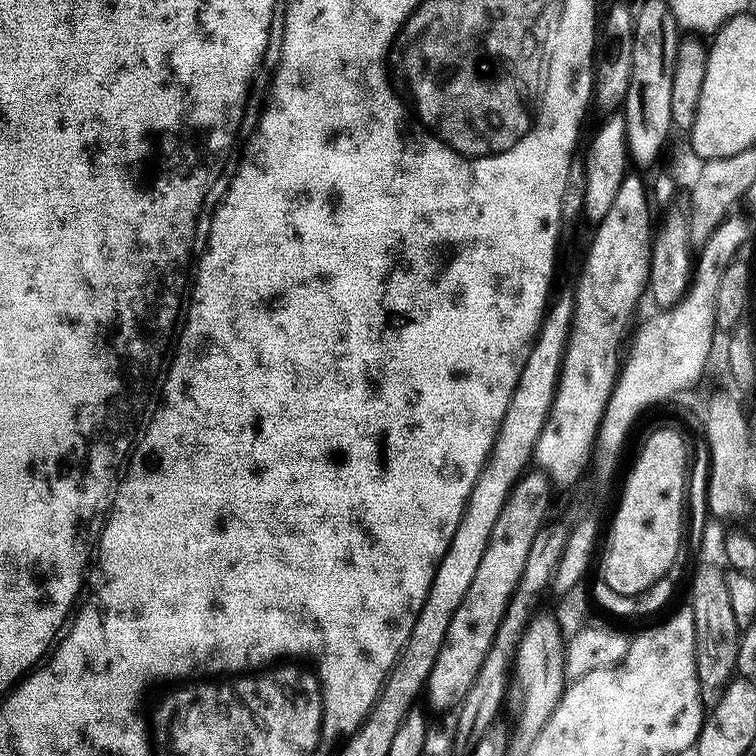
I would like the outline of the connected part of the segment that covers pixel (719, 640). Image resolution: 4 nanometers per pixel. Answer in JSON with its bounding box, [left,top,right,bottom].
[692,524,742,686]

